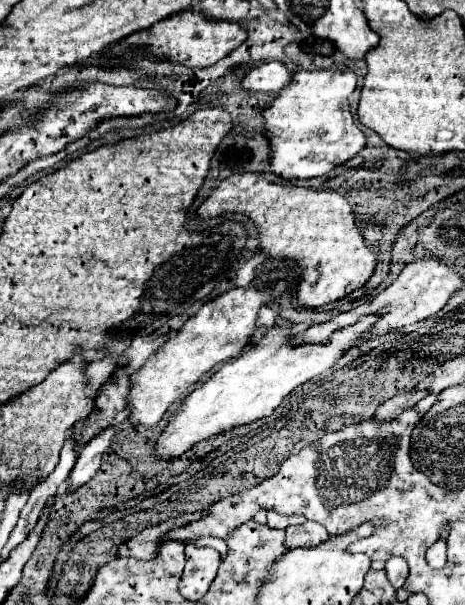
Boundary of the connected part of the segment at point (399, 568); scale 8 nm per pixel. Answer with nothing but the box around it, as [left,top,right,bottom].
[385,557,405,583]

